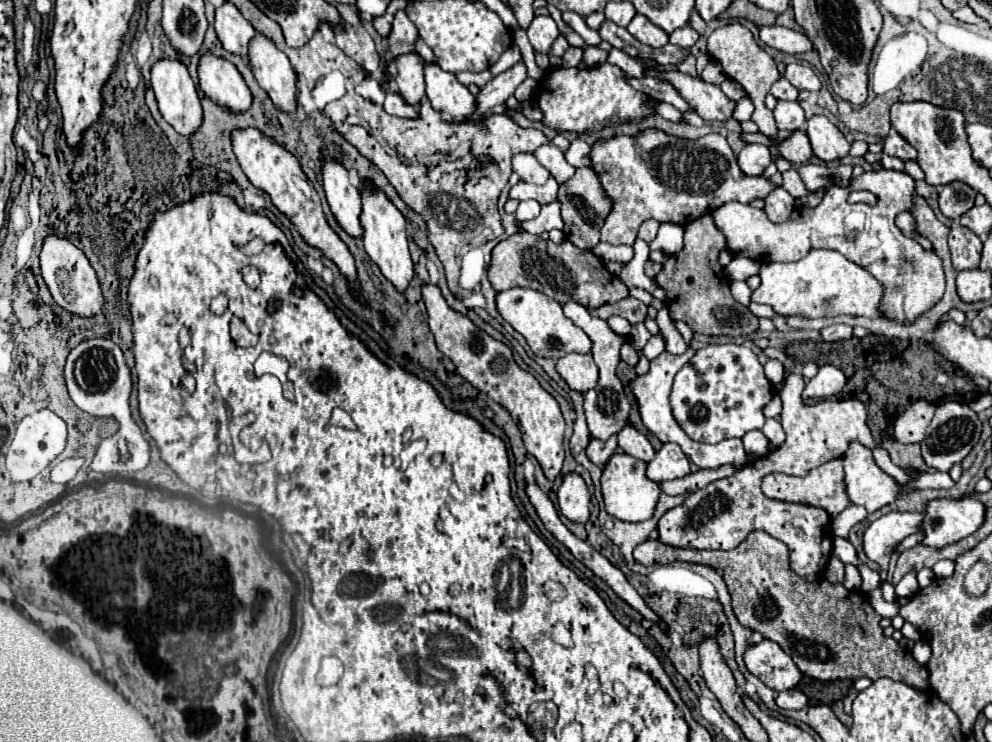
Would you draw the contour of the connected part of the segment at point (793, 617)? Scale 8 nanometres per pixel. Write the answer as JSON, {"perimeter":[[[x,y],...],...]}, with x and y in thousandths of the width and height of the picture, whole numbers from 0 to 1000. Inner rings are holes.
{"perimeter":[[[761,714],[757,717],[743,739],[739,741],[699,741],[699,739],[680,739],[672,736],[664,728],[652,728],[644,733],[638,744],[640,755],[648,763],[658,760],[676,760],[682,755],[711,760],[721,768],[725,768],[733,784],[733,792],[737,798],[739,822],[745,833],[745,838],[765,854],[769,854],[773,863],[783,865],[805,898],[805,903],[818,914],[824,916],[864,916],[868,911],[874,911],[878,916],[884,914],[898,914],[912,919],[914,925],[922,930],[936,930],[934,916],[934,900],[924,895],[918,884],[918,879],[910,871],[906,871],[900,860],[894,860],[886,849],[886,827],[876,814],[876,801],[870,795],[854,795],[850,787],[840,787],[834,779],[826,779],[822,784],[811,784],[795,765],[795,747],[793,736],[781,725],[777,725],[773,717]]]}

